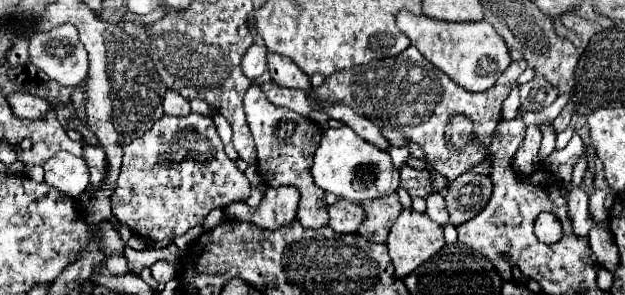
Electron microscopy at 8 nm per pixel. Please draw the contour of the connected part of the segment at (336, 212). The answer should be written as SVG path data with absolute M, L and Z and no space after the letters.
M342 199L330 205L328 213L330 213L330 227L338 233L356 233L358 225L364 219L364 211L358 203Z

